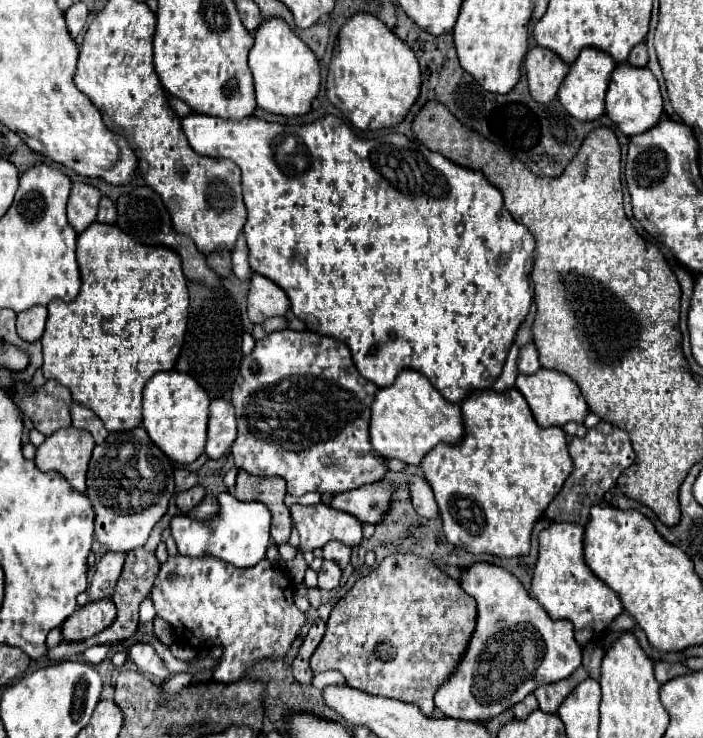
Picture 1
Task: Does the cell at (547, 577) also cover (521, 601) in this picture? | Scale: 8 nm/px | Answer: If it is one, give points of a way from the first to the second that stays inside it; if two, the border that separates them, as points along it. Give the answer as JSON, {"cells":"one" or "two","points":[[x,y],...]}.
{"cells":"two","points":[[528,589],[528,593],[545,609],[545,612],[552,619],[572,622],[576,641],[583,647]]}

